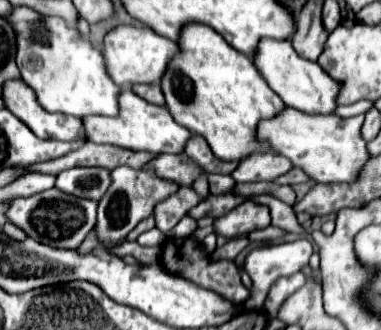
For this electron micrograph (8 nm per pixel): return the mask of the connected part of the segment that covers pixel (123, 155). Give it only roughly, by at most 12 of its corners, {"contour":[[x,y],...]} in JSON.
{"contour":[[86,142],[24,170],[60,174],[74,166],[142,168],[154,156]]}

